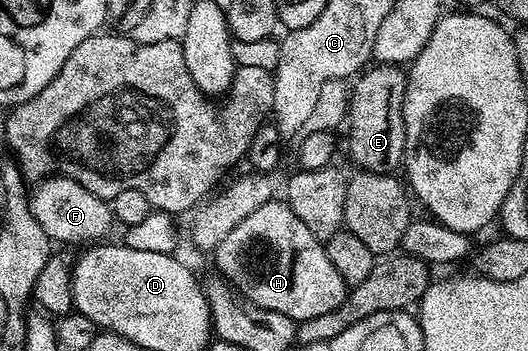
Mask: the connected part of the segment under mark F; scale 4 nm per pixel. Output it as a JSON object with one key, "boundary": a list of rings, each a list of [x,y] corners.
{"boundary":[[[55,175],[37,182],[30,193],[30,206],[32,215],[36,215],[36,223],[44,227],[44,231],[54,243],[58,241],[94,243],[105,238],[102,236],[109,231],[110,225],[115,224],[111,206],[103,198],[92,195],[88,187],[84,187],[71,177]]]}

